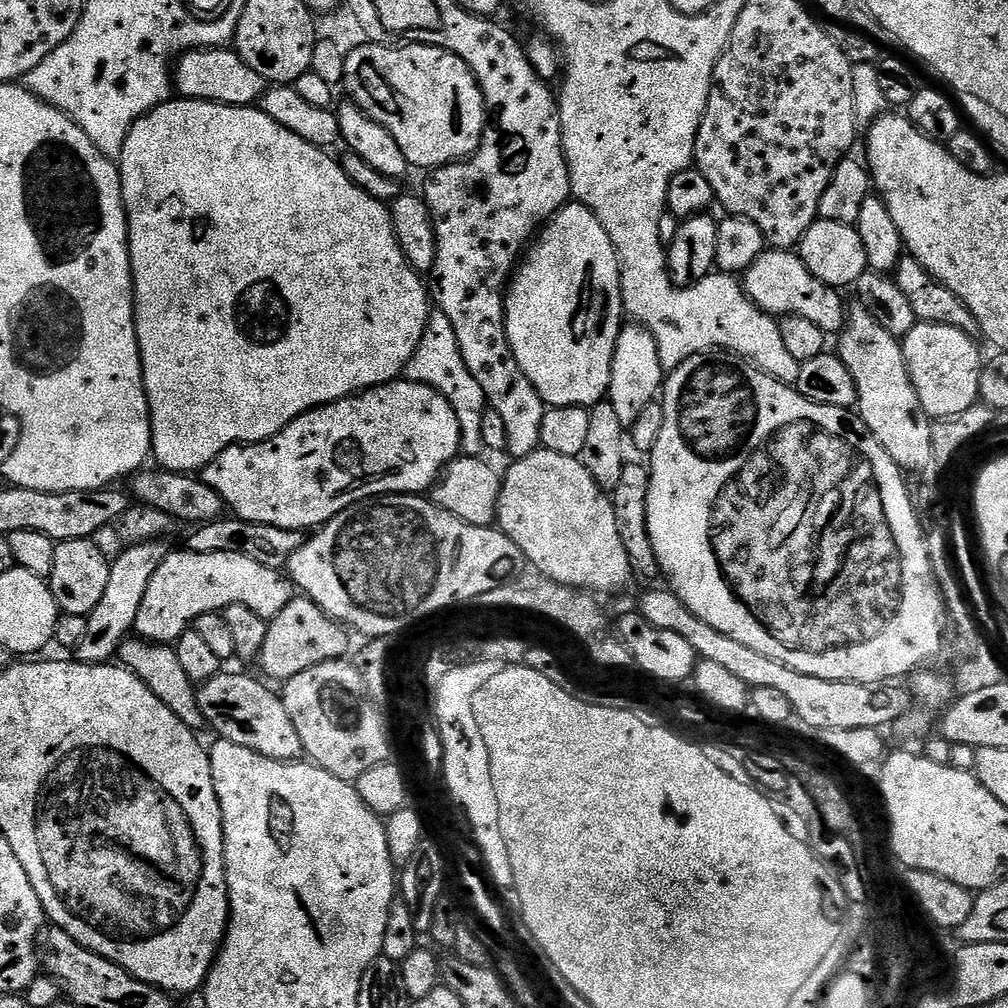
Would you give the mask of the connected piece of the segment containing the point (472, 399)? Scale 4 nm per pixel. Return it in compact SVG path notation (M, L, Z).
M439 310L429 311L418 348L414 350L410 362L406 362L404 367L403 379L415 384L425 384L438 394L442 394L442 398L446 398L446 402L450 402L450 406L454 406L458 414L463 451L470 456L481 455L480 418L484 413L486 401L482 394L482 386L478 386L478 382L474 382L474 374L466 370L466 362L462 358L454 326L450 326L450 318L446 318L446 314L442 314Z

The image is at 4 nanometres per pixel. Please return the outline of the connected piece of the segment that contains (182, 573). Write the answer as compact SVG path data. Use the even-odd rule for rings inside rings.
M187 550L169 551L168 557L154 570L154 578L150 578L150 586L146 586L146 594L142 598L142 606L138 606L136 615L135 635L150 644L167 644L179 640L183 632L195 625L196 619L202 614L211 612L223 613L230 606L246 606L254 610L263 620L273 620L283 608L292 601L294 585L283 571L262 566L254 562L254 558L246 558L246 554L198 554Z

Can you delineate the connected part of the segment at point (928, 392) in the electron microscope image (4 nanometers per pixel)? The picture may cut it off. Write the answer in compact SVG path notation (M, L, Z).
M919 322L902 337L906 370L910 374L910 382L918 396L920 408L933 421L949 420L952 416L970 410L980 400L978 378L982 367L982 355L980 356L980 348L975 344L976 342L973 337L962 334L962 330L954 330L954 326Z

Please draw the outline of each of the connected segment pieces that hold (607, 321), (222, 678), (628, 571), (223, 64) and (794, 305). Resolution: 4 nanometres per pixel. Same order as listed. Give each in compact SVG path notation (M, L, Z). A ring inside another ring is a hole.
M569 201L541 228L507 285L504 318L515 361L545 405L591 408L607 397L613 350L624 322L620 262L610 236L584 204Z
M225 671L219 676L203 681L199 685L196 701L204 715L205 725L213 728L219 739L238 742L238 746L246 746L246 750L254 750L271 760L296 762L304 756L302 738L298 738L298 730L294 730L294 722L290 722L290 714L286 714L286 706L279 695L276 696L267 688L263 679L255 680L252 676L239 676L236 672Z
M541 447L521 460L512 460L509 465L508 473L503 473L496 503L496 524L512 539L514 546L518 546L521 557L536 567L533 569L539 575L589 594L620 592L634 580L630 558L626 558L626 546L622 546L618 534L609 493L596 483L579 458L554 454Z
M227 47L194 48L174 64L175 91L189 100L208 100L211 104L233 104L235 108L243 108L255 105L265 87L262 74L250 70L240 55Z
M766 250L743 273L742 285L745 295L752 303L769 316L801 316L806 322L814 322L825 334L839 333L846 319L846 303L837 289L822 283L801 262L799 255L792 250Z

